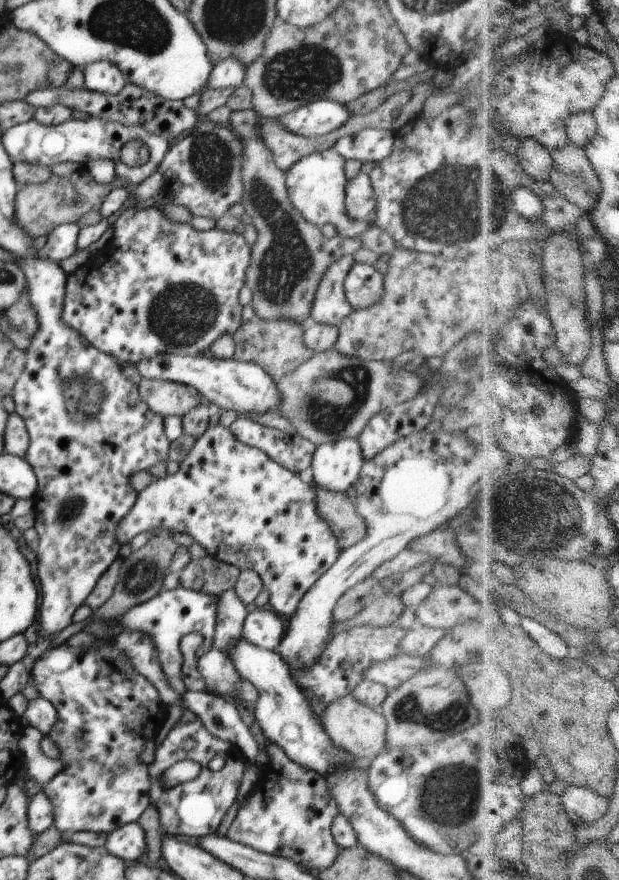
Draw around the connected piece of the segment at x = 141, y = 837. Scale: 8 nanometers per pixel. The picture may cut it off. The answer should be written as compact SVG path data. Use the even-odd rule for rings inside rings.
M138 822L120 825L106 838L105 850L128 863L144 860L147 839Z

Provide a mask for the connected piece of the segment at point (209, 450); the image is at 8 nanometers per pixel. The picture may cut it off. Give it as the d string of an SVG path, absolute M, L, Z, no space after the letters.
M218 424L217 426L208 428L204 434L198 436L194 447L190 453L179 463L180 470L176 474L165 475L162 479L158 479L142 492L138 493L138 497L134 507L130 510L129 514L126 514L125 518L122 518L115 529L115 540L118 545L128 545L132 539L148 530L154 528L166 528L169 531L176 531L182 534L188 534L194 540L194 543L198 543L210 557L216 558L218 561L233 565L240 572L244 570L255 570L263 581L263 588L270 593L270 606L276 615L284 618L284 622L292 619L292 616L299 608L298 604L302 601L302 598L308 593L308 590L312 589L312 586L337 562L337 558L340 557L342 552L339 546L339 540L335 538L335 532L332 528L318 515L317 512L317 496L316 490L314 490L312 484L306 484L300 480L298 473L294 473L289 469L283 468L279 463L273 462L264 452L259 449L251 448L232 435L229 428L224 428Z

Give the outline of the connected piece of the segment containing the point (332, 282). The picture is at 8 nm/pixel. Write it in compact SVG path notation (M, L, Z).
M347 255L330 266L318 286L311 321L339 328L351 314L353 307L347 300L343 283L354 262L353 256Z

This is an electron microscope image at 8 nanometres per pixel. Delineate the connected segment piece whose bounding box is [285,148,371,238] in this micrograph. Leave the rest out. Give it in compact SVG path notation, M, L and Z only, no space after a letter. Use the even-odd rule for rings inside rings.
M333 148L302 158L285 174L287 194L291 204L300 215L313 226L322 228L333 224L342 237L355 238L368 229L371 224L366 221L354 221L347 216L345 210L345 187L347 186L346 160Z

